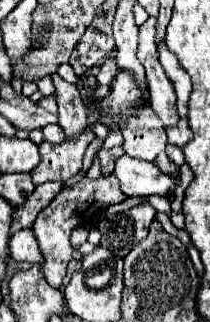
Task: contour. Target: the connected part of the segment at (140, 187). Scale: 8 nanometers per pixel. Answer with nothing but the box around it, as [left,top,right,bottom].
[114,154,176,200]

